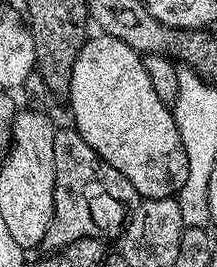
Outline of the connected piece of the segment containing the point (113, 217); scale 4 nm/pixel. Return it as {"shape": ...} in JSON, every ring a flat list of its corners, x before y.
{"shape":[[60,127,53,138,53,158,55,159,55,209,49,230,45,234,43,244,48,249,58,250,66,244,77,242,77,238,97,236,118,237,127,227,131,213,140,201,137,190,133,190,133,182,125,178,109,162,105,162,81,138,74,127]]}

